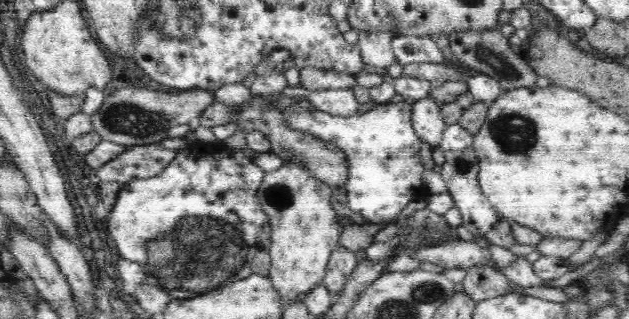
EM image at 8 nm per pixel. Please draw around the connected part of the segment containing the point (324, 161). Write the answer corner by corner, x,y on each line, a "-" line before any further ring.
254,96
253,100
246,103
242,109
242,115
237,117
237,125
242,127
246,132
250,130
258,130
263,132
272,144
272,150
274,154
277,154
281,159
287,161
304,160
308,163
308,169
313,174
317,175
323,182
327,183
332,188
346,188
349,178
349,165
346,162
346,156
344,153
337,149
333,144
322,142
313,136
305,135
303,133
297,133
291,129
287,129
287,126
282,124
284,122
283,111
271,111
265,112
265,109
277,101
269,101
270,97
265,97
266,101
261,97

